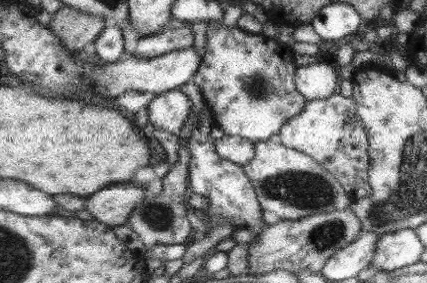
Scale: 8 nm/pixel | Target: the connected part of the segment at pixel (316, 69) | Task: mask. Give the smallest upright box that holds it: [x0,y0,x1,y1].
[294,62,339,101]

